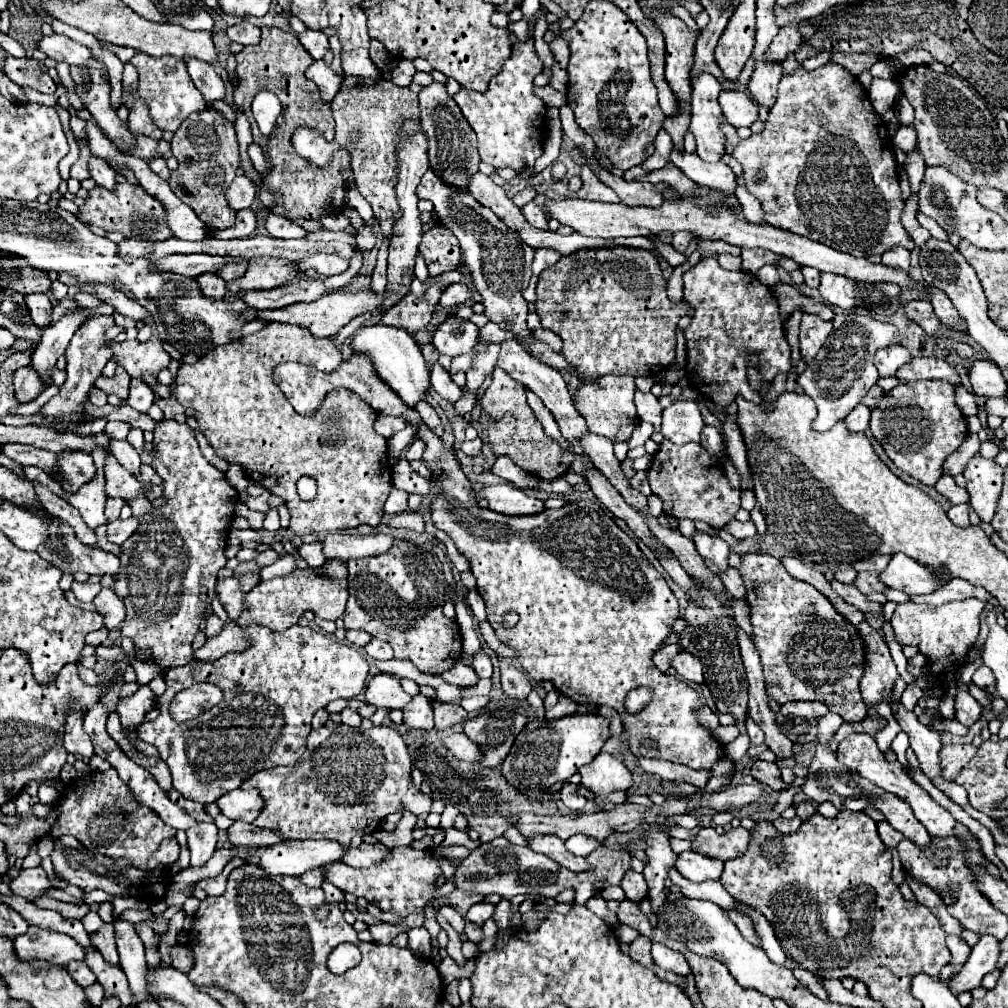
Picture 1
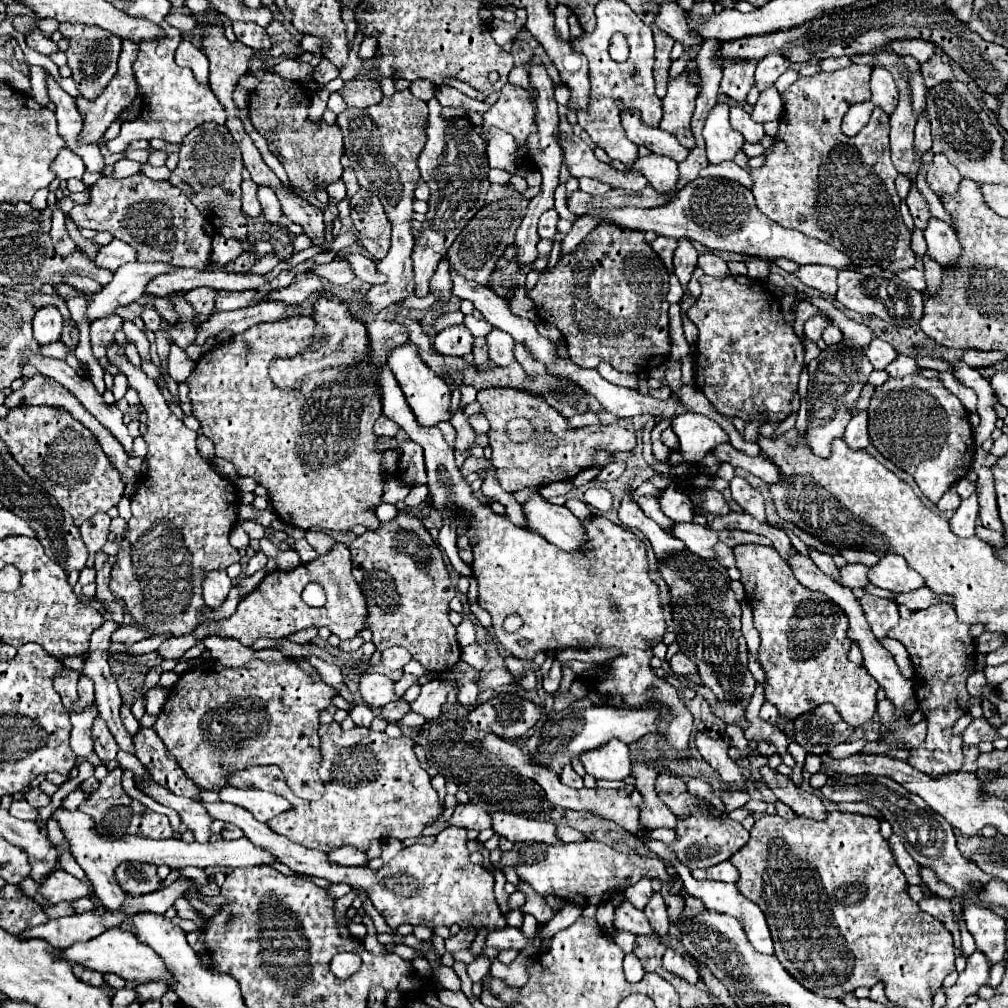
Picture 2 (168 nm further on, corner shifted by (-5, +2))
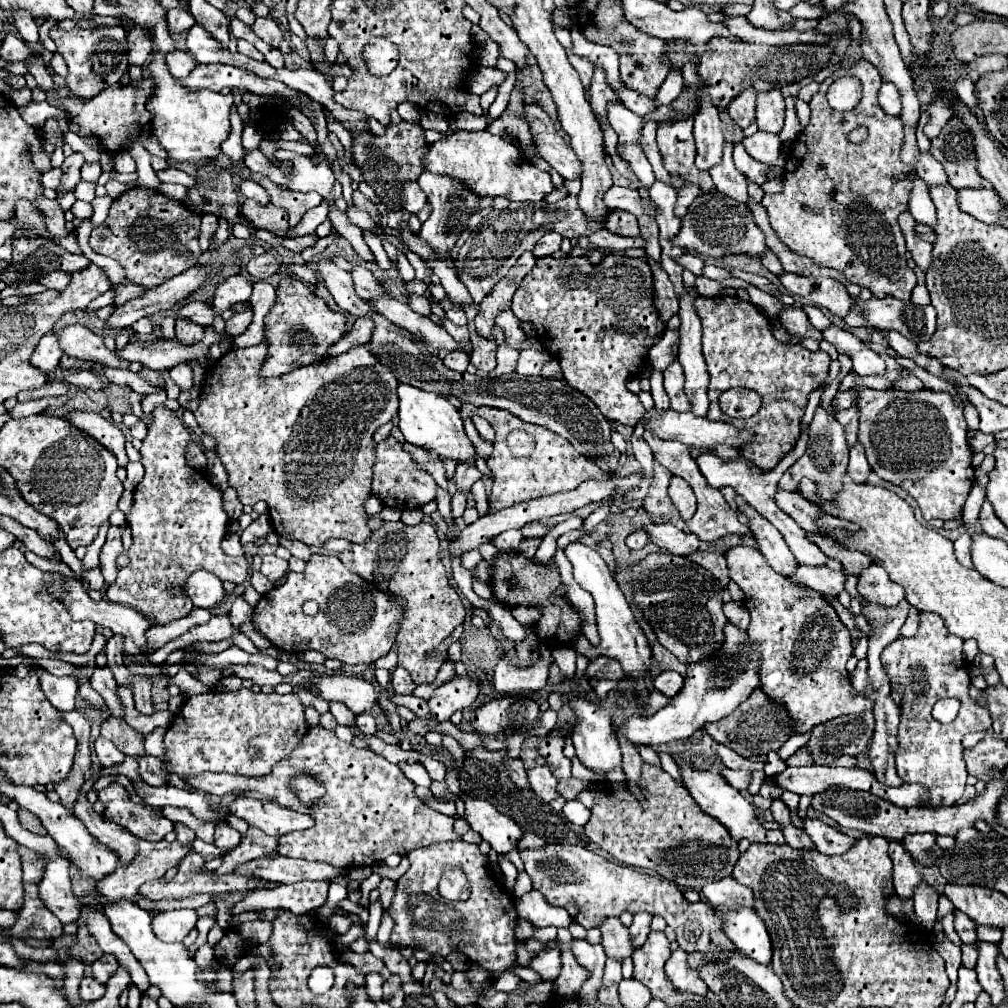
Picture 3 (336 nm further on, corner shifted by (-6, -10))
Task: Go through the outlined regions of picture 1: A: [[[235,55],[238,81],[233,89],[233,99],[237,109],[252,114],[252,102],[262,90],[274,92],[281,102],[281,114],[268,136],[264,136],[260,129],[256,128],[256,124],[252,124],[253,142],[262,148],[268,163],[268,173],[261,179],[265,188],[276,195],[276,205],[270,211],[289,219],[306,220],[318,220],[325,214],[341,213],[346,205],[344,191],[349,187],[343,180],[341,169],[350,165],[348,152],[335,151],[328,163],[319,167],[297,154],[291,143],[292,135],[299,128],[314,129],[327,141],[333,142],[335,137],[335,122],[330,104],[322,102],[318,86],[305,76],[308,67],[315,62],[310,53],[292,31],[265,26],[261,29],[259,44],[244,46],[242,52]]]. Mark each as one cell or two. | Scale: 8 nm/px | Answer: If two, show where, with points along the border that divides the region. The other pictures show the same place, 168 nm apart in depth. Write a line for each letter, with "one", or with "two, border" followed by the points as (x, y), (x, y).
A: one

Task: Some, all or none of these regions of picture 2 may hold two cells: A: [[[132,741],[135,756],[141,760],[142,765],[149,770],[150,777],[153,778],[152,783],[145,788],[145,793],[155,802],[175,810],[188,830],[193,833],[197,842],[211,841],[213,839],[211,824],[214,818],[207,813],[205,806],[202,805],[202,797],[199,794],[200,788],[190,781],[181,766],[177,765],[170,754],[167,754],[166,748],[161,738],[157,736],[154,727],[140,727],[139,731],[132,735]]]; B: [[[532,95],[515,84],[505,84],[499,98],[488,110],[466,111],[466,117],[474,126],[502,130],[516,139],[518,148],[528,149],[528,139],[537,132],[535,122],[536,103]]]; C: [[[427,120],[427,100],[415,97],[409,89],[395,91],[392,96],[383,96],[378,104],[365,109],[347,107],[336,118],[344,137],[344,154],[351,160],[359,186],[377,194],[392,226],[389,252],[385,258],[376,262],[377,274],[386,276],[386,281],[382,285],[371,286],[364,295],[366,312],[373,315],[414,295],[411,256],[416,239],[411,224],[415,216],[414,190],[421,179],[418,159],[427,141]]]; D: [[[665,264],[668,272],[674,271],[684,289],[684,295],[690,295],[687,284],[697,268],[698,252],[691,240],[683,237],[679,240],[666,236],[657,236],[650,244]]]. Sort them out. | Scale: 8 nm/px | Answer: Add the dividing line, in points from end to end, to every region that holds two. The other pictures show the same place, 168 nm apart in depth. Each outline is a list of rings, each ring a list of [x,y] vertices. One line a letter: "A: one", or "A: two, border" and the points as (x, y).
A: two, border (153, 781), (172, 793), (200, 800)
B: one
C: one
D: two, border (678, 240), (671, 258), (674, 270)

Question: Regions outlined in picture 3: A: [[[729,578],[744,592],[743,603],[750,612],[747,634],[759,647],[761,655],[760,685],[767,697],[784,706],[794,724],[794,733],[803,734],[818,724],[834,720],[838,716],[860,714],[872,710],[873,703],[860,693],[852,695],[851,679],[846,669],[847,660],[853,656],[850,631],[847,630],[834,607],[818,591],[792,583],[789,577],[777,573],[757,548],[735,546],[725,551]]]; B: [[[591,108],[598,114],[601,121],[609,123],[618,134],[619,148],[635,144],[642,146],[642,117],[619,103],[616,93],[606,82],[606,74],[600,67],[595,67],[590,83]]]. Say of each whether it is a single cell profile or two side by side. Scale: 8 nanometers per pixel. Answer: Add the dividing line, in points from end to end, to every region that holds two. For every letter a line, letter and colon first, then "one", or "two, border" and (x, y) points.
A: one
B: two, border (618, 102), (613, 101), (606, 108), (605, 117), (607, 122)

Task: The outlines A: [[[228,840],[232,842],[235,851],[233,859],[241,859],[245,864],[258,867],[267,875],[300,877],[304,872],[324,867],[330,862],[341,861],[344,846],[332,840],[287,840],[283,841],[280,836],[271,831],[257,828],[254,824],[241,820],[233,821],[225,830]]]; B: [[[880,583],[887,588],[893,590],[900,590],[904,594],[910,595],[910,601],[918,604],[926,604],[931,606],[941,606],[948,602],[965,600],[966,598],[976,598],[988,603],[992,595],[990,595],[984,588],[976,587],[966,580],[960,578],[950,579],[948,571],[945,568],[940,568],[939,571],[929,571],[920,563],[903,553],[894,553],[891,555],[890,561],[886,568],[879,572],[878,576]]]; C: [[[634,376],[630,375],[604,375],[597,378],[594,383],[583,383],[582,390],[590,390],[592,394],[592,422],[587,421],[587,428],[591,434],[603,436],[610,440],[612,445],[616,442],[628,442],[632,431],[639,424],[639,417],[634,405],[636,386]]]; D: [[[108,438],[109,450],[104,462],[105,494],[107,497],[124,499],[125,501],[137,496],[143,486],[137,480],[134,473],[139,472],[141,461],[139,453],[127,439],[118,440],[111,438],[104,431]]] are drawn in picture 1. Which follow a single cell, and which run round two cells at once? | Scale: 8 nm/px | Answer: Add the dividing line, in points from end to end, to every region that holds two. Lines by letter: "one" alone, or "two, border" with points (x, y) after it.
A: two, border (282, 841), (264, 846), (241, 844), (235, 847)
B: two, border (950, 580), (934, 591), (914, 594), (911, 597)
C: one
D: two, border (111, 452), (122, 464), (133, 474)

